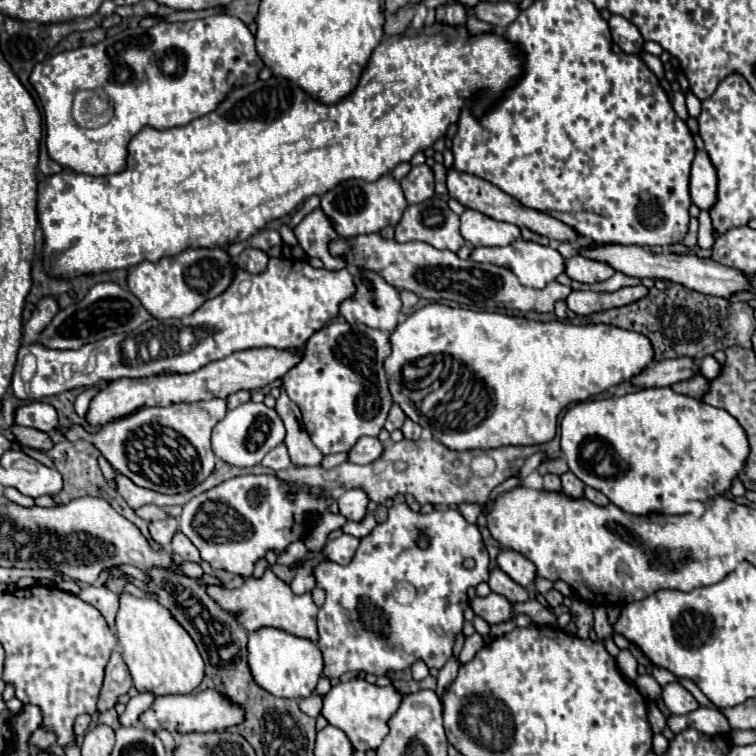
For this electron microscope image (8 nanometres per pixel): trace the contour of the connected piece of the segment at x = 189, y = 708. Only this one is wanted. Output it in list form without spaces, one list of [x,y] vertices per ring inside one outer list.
[[[203,690],[203,692],[193,692],[193,694],[179,694],[179,696],[159,696],[155,702],[139,714],[139,722],[145,730],[161,732],[179,732],[179,734],[189,734],[189,732],[213,732],[213,730],[225,730],[229,726],[235,726],[243,722],[243,708],[235,708],[225,696],[219,696],[215,690]]]

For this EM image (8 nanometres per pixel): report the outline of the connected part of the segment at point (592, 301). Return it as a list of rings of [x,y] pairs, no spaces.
[[[583,290],[571,292],[571,296],[567,298],[567,306],[579,316],[589,316],[589,314],[603,310],[601,294],[599,292],[583,292]]]

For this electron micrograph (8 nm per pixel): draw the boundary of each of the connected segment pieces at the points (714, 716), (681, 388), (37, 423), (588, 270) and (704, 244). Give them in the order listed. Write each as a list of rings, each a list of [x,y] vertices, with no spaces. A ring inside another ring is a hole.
[[[697,708],[695,712],[689,712],[687,716],[671,716],[669,718],[669,728],[679,734],[687,728],[695,728],[707,736],[717,736],[717,734],[727,734],[731,728],[727,720],[723,720],[723,714],[719,710],[711,708]]]
[[[695,374],[693,378],[683,380],[683,382],[677,382],[677,384],[673,384],[671,388],[673,388],[675,392],[679,392],[679,394],[689,394],[691,398],[701,400],[703,394],[707,392],[707,384],[709,384],[709,380],[705,380],[701,374]]]
[[[31,402],[27,406],[21,406],[15,414],[15,422],[19,426],[29,426],[41,432],[55,432],[59,422],[57,422],[57,412],[51,404],[45,402]]]
[[[573,256],[573,258],[565,260],[565,274],[571,280],[593,284],[593,282],[611,278],[615,274],[615,270],[609,264],[599,262],[599,260],[591,260],[585,256]]]
[[[707,210],[699,214],[699,248],[711,248],[715,242],[713,232],[711,232],[711,216]]]

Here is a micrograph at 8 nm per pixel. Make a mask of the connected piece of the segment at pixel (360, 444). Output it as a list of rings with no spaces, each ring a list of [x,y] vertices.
[[[363,436],[347,452],[347,462],[353,462],[353,464],[369,464],[375,458],[379,458],[381,452],[383,452],[383,446],[381,446],[381,442],[377,438]]]

